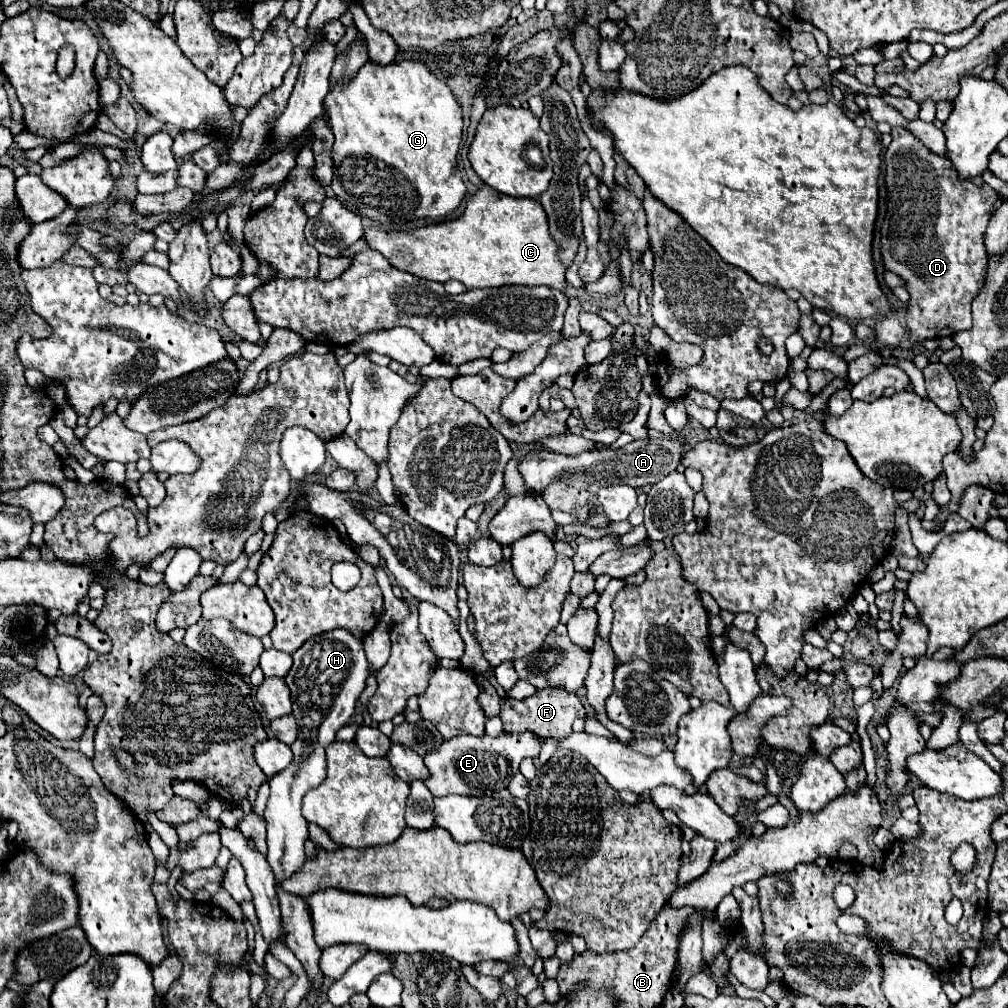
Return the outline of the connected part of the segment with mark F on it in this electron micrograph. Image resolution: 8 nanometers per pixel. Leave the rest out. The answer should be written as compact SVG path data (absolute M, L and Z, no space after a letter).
M543 688L537 690L533 696L525 698L525 700L515 700L515 698L503 698L501 700L501 720L503 720L503 728L505 732L527 732L533 730L535 734L547 738L547 736L555 736L555 738L565 738L569 736L571 724L575 718L583 718L585 716L585 708L579 702L577 694L571 694L567 690L559 690L559 688Z

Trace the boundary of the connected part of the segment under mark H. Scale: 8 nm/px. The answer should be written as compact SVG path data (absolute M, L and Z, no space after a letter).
M335 628L333 632L323 632L319 636L313 636L297 652L293 652L293 666L291 666L285 682L291 688L293 716L297 720L299 736L291 744L291 752L293 752L291 766L287 766L285 770L281 770L279 774L269 778L271 796L267 800L267 808L263 814L267 820L267 846L269 846L267 862L273 868L277 882L283 878L289 878L295 870L301 868L301 864L305 860L305 840L309 838L309 832L307 832L307 820L301 814L301 800L307 794L307 790L311 790L323 782L323 778L325 778L325 746L331 744L331 740L335 740L337 730L343 728L349 722L349 718L353 716L357 698L365 690L367 676L369 676L369 660L365 654L363 640L343 628Z

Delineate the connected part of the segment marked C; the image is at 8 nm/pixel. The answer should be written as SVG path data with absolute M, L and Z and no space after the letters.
M483 186L467 200L467 208L461 218L443 222L437 226L425 226L413 232L385 232L379 228L371 228L363 236L369 246L381 252L391 266L411 272L425 280L445 282L445 280L459 280L467 288L499 288L505 284L523 284L523 286L551 286L553 290L567 290L565 266L559 262L559 246L555 246L547 216L543 214L543 206L535 198L511 198L507 194L499 194L491 186Z

